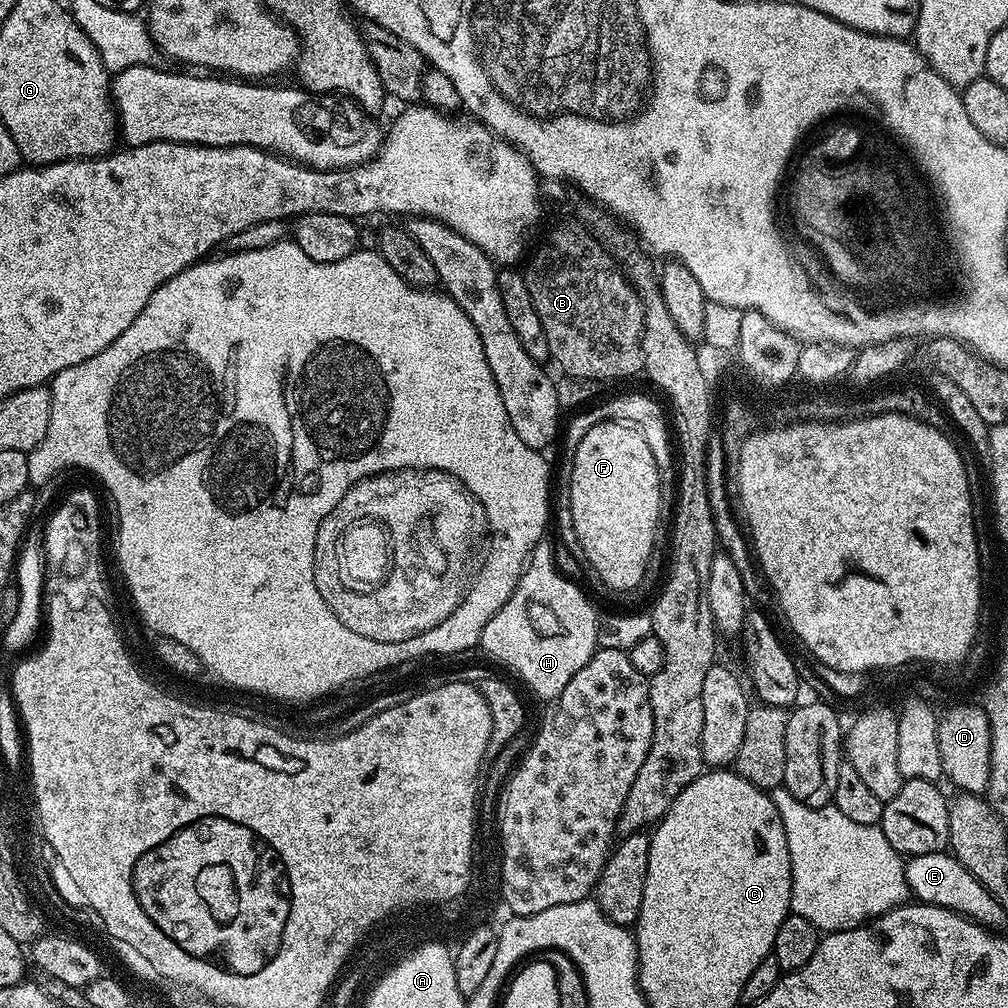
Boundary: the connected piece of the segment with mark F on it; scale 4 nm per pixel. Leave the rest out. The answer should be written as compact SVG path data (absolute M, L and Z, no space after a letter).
M601 420L574 450L574 470L570 474L570 514L574 514L574 534L579 551L584 551L588 564L601 585L616 592L628 592L644 580L648 559L654 556L655 534L661 527L659 518L658 457L650 454L643 435L633 425L615 420Z

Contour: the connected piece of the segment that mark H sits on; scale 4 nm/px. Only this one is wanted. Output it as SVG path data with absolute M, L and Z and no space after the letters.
M548 542L537 544L530 560L520 576L516 593L486 622L479 647L484 648L490 659L509 668L534 695L551 702L596 653L598 612L592 609L587 594L552 565Z

